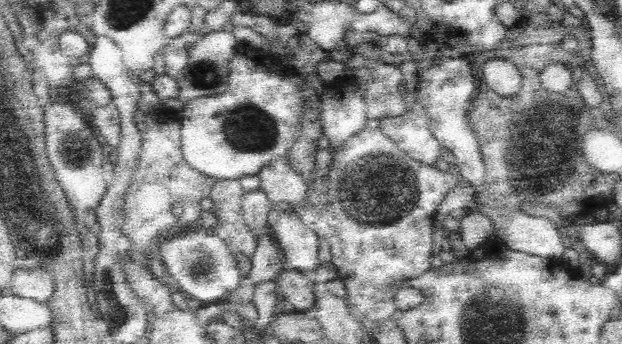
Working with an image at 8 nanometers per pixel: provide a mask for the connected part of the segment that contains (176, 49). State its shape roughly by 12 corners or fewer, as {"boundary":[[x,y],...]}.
{"boundary":[[193,31],[171,39],[161,57],[167,75],[177,75],[189,63],[189,51],[201,37]]}

